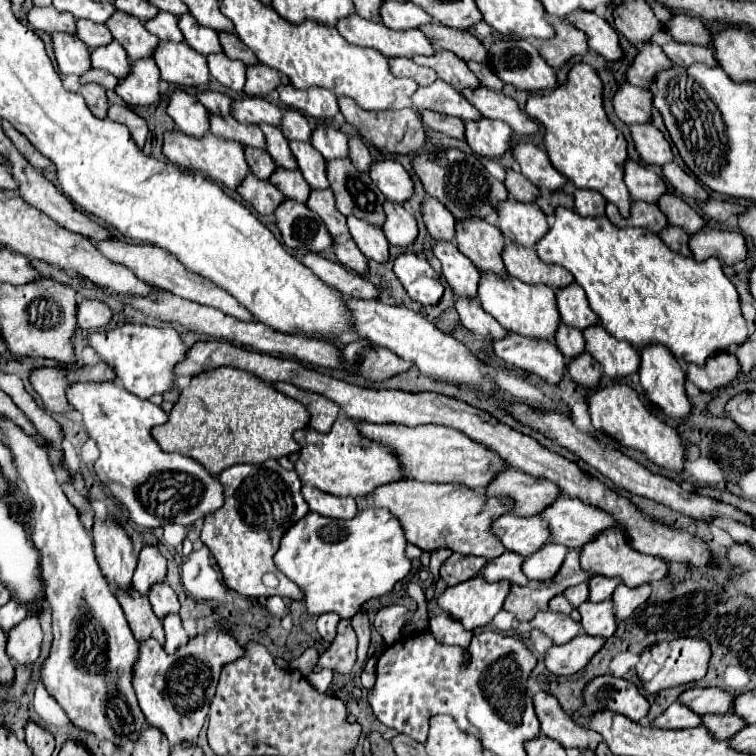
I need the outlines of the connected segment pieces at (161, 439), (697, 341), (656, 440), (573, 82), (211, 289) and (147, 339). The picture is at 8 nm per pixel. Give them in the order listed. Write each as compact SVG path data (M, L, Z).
M220 367L192 377L190 385L182 389L168 423L154 427L152 437L164 451L192 457L212 475L220 475L236 463L264 463L298 453L300 445L292 435L308 425L310 415L300 401L282 395L252 373Z
M564 207L556 209L554 225L536 243L536 251L544 263L566 267L574 275L574 281L586 291L588 303L600 317L602 327L616 339L630 341L634 347L662 343L682 363L704 365L706 357L718 351L734 351L748 339L736 287L722 273L722 265L716 257L696 261L694 257L676 255L676 251L664 247L662 239L652 231L644 231L642 227L614 227L606 217L582 217L574 209Z
M612 383L602 389L592 389L586 395L586 401L594 429L608 433L610 437L614 437L626 447L640 449L652 463L666 467L668 471L676 471L676 473L682 471L686 449L678 433L670 425L660 421L656 415L652 415L638 399L638 393L632 387L628 387L626 383Z
M576 63L562 85L530 95L526 113L544 127L544 147L550 163L578 189L602 193L606 201L620 209L622 217L628 217L630 195L622 179L624 161L628 159L626 139L606 117L602 107L602 81L596 71L586 63Z
M106 239L106 241L92 241L110 261L116 261L116 263L122 263L126 267L130 267L140 279L160 287L160 289L166 289L182 299L188 299L188 301L194 301L194 303L200 303L200 305L208 305L208 307L214 307L214 309L220 309L222 313L228 313L236 319L242 319L242 321L256 321L254 315L240 307L240 303L236 303L236 299L232 299L228 295L228 291L224 291L222 287L216 287L210 279L204 279L202 275L196 275L192 271L188 271L174 255L168 255L168 251L156 247L156 245L132 245L132 243L126 243L122 239Z
M126 323L106 333L92 333L86 341L116 371L116 383L140 399L172 391L176 385L174 367L188 351L174 327L150 327L136 323Z

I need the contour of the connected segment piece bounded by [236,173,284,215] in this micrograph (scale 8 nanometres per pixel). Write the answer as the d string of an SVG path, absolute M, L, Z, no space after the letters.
M246 175L246 179L236 187L238 195L248 201L260 215L272 215L276 205L284 199L284 195L270 183L256 179L256 175Z

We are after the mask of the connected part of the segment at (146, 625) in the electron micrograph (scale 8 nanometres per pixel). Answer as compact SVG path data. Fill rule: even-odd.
M132 587L132 591L114 591L114 595L124 609L124 615L130 623L130 629L132 629L136 641L144 641L148 637L154 637L160 643L164 643L162 621L156 619L154 611L144 595L134 591L134 587Z

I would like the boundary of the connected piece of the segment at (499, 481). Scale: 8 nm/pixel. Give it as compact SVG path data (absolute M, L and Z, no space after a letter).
M506 469L502 471L484 491L488 497L512 497L516 501L512 513L522 515L522 517L530 517L530 515L540 515L540 511L544 507L550 507L558 497L560 497L560 489L556 487L556 483L548 483L546 479L534 479L534 475L516 471L516 469Z

